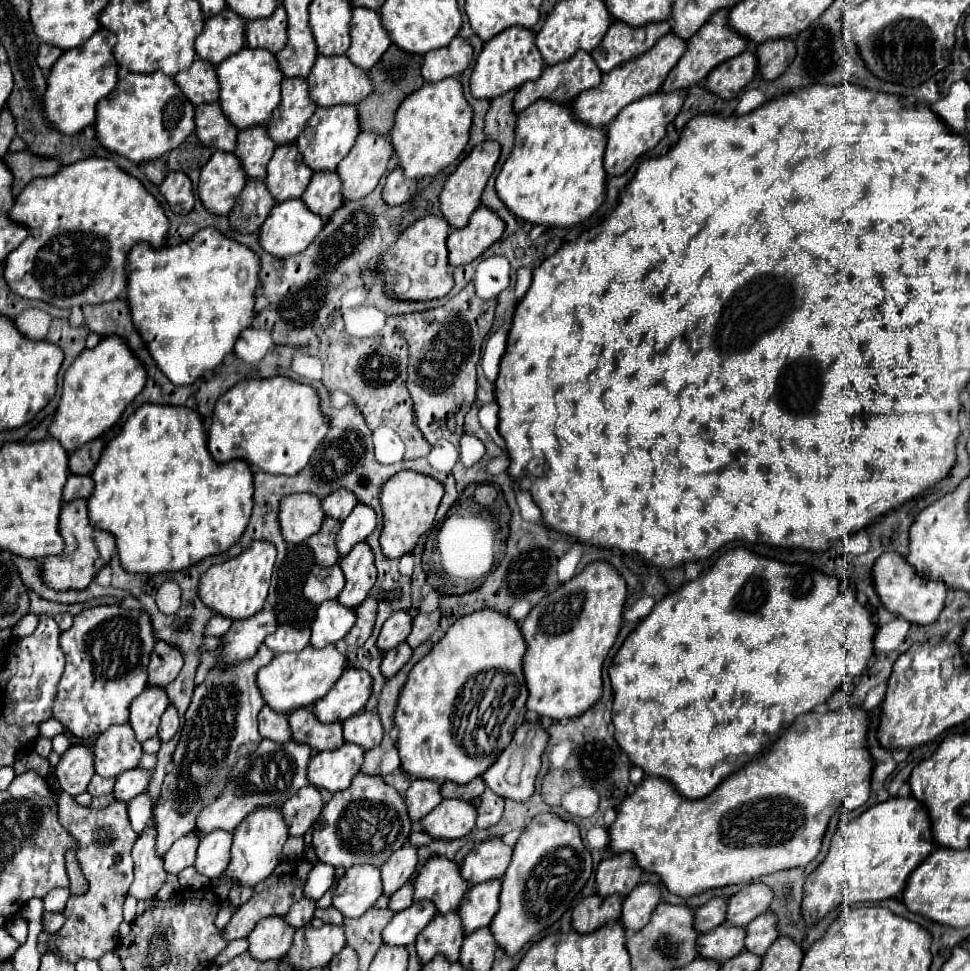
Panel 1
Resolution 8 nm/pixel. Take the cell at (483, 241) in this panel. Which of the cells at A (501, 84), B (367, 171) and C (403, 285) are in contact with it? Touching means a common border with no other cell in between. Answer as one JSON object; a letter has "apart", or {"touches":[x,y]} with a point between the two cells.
{"A":"apart","B":"apart","C":{"touches":[447,248]}}

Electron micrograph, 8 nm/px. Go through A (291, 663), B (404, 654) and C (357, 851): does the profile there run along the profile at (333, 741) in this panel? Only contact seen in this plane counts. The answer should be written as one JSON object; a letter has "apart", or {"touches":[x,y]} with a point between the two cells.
{"A":{"touches":[299,707]},"B":"apart","C":"apart"}

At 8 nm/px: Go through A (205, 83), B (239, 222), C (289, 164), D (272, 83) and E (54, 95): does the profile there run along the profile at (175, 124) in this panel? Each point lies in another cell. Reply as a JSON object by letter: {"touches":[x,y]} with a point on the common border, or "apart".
{"A":{"touches":[183,91]},"B":"apart","C":"apart","D":"apart","E":{"touches":[101,99]}}

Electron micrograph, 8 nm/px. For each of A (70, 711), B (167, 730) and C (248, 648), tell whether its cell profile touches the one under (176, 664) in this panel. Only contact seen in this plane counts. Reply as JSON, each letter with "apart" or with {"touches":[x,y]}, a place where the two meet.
{"A":{"touches":[148,664]},"B":"apart","C":"apart"}

